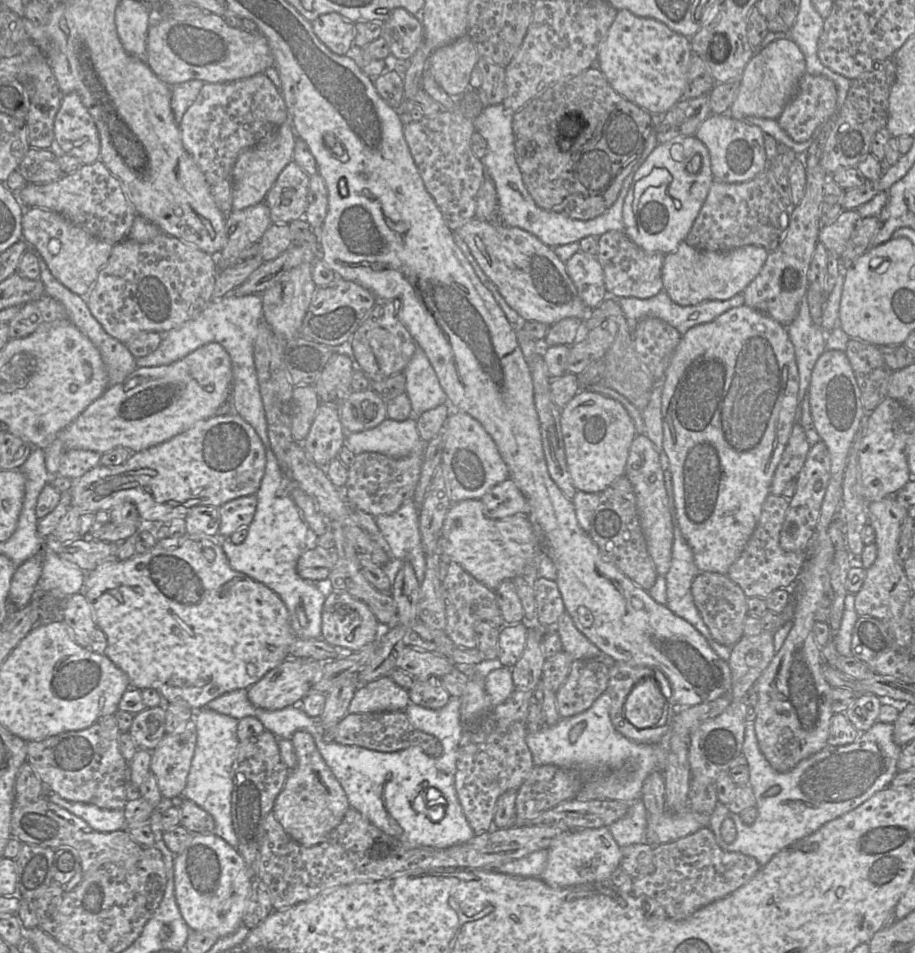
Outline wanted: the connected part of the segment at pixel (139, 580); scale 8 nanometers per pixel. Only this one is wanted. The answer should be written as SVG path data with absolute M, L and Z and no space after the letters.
M185 535L167 548L157 544L143 554L135 553L130 559L121 561L116 558L105 560L95 569L86 573L83 593L88 600L95 624L107 637L105 655L120 668L129 678L130 687L143 690L156 689L163 697L164 703L185 701L194 711L205 708L206 705L219 696L237 690L248 689L257 683L264 675L290 658L290 646L294 634L290 615L281 598L270 588L251 577L233 570L224 553L219 539L220 536Z

